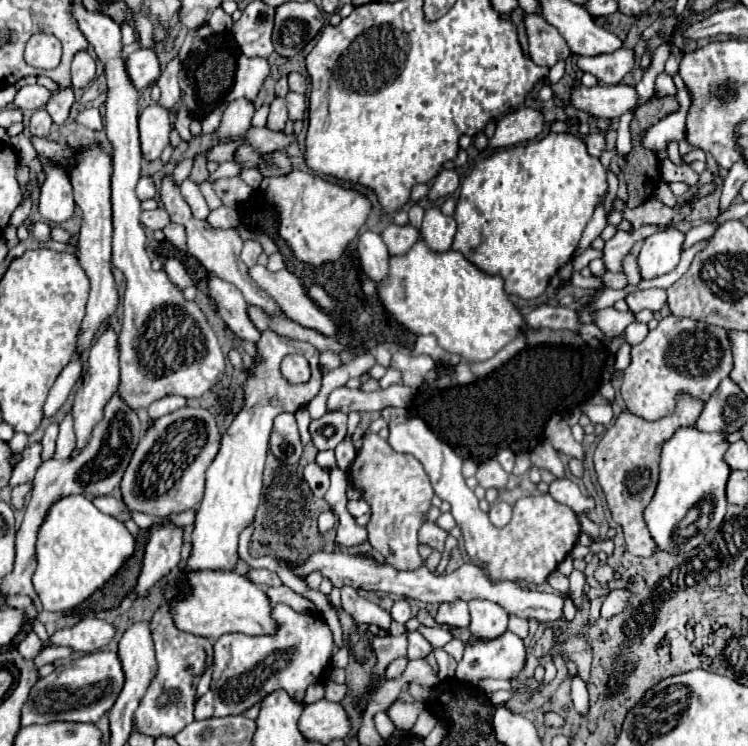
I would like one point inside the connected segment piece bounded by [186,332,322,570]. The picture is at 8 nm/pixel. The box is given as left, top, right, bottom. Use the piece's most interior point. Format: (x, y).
(234, 480)

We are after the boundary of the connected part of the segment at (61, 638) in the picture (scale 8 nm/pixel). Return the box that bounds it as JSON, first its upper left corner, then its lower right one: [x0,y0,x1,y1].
[48,616,116,652]

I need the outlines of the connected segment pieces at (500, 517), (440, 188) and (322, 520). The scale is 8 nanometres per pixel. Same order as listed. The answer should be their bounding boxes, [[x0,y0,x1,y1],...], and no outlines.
[[488,502,512,528],[430,170,460,200],[318,510,337,534]]

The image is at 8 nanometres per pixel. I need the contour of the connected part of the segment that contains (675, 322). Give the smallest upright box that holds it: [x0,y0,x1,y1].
[622,314,730,420]

